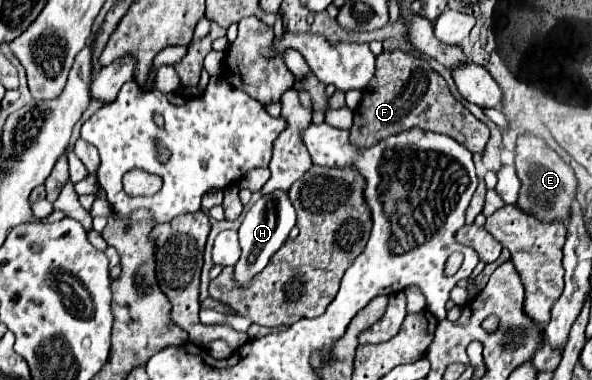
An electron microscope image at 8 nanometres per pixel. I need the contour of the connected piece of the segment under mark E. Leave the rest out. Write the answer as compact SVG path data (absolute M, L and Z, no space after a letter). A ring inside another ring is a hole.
M522 133L518 135L516 143L516 173L522 181L522 189L518 195L518 207L540 221L566 221L574 195L576 195L576 177L574 171L558 157L556 151L552 151L546 141L538 135L532 133Z

